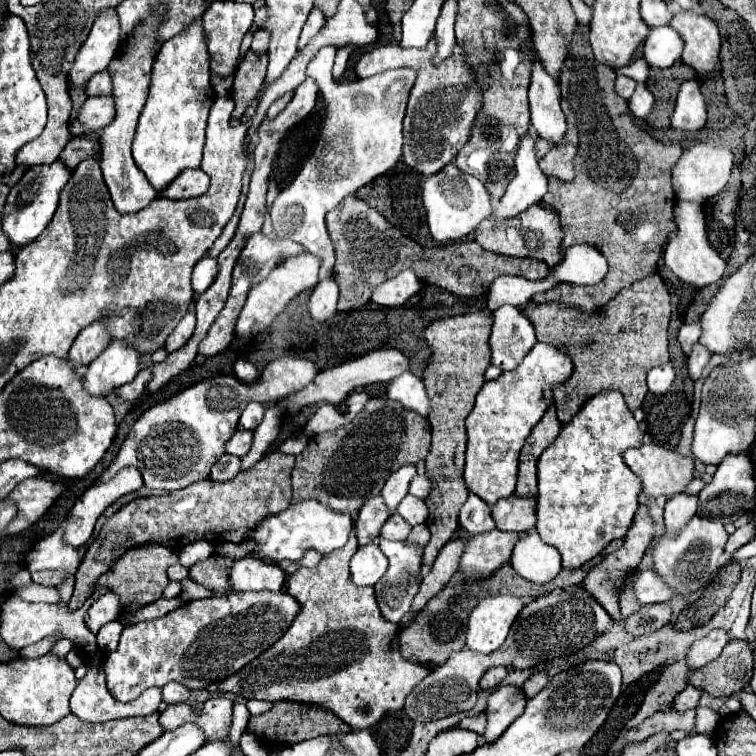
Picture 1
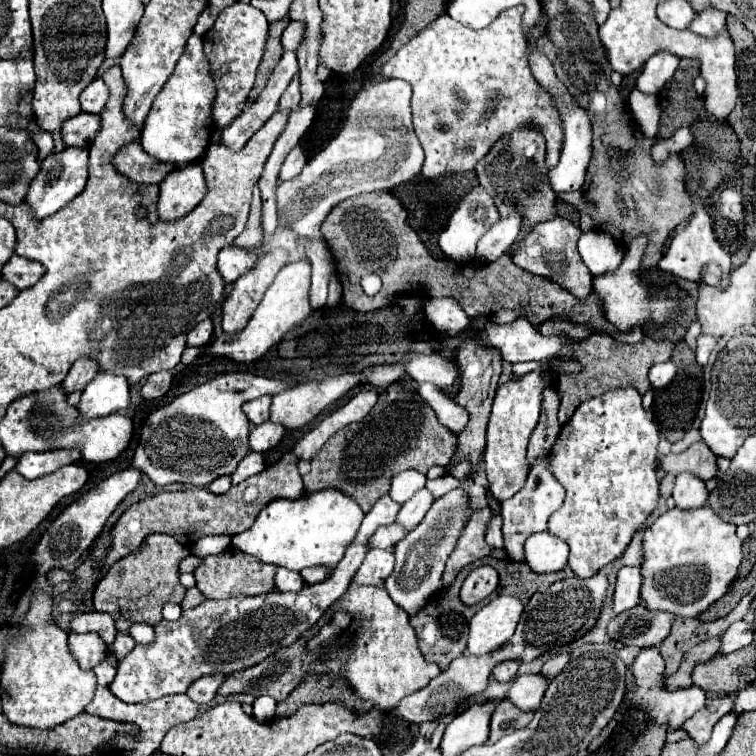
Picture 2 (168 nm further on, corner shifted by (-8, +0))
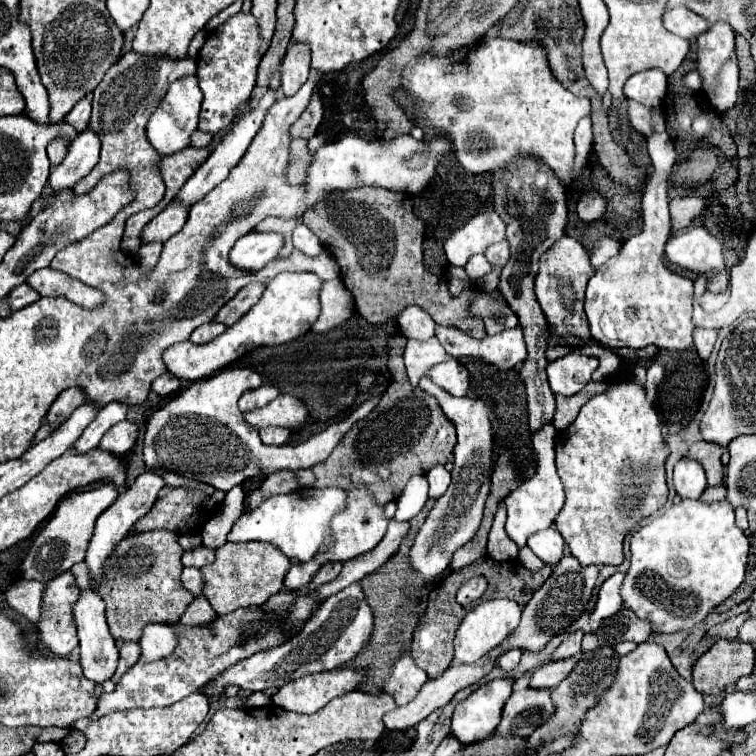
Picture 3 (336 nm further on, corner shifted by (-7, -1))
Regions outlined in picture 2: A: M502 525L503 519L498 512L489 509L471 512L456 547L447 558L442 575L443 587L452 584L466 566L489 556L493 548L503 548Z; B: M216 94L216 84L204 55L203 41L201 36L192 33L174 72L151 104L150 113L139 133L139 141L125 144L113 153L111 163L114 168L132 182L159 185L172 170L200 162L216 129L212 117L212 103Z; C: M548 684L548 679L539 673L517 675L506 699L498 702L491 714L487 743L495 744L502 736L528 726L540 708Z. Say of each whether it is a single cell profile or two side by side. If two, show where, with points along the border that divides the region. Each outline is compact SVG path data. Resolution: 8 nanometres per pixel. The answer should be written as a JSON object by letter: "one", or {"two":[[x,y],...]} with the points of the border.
{"A":{"two":[[490,511],[484,539],[492,549]]},"B":{"two":[[139,141],[141,147],[150,156],[159,161],[170,163],[175,168]]},"C":{"two":[[506,699],[523,711],[531,711],[533,713]]}}

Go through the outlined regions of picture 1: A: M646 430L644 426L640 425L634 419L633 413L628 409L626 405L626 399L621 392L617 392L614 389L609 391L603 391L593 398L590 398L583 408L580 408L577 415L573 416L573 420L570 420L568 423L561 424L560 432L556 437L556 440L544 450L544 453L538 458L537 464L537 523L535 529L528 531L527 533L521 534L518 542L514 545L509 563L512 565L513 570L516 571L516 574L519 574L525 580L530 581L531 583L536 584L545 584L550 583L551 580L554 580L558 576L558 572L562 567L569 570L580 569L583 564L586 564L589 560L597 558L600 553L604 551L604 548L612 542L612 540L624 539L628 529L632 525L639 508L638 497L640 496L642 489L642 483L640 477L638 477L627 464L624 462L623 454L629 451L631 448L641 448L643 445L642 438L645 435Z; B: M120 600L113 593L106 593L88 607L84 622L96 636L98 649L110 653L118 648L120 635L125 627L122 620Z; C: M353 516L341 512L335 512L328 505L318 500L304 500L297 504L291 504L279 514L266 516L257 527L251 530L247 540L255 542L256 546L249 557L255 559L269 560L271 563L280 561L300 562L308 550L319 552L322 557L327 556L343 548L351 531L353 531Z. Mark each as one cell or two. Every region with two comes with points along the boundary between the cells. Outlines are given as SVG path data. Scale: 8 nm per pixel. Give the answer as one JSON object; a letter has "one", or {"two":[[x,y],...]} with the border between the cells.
{"A":{"two":[[536,529],[538,535],[545,542],[552,545],[560,554],[560,564],[562,566]]},"B":{"two":[[119,619],[108,621],[95,635]]},"C":"one"}

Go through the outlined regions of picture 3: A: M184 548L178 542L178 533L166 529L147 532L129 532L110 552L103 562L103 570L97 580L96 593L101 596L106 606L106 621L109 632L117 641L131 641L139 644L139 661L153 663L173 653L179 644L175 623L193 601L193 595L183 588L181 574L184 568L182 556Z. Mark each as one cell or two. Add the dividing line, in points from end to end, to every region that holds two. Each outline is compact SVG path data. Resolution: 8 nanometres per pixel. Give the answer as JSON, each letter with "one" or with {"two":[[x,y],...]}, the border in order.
{"A":{"two":[[173,624],[147,624],[141,630],[138,642]]}}

